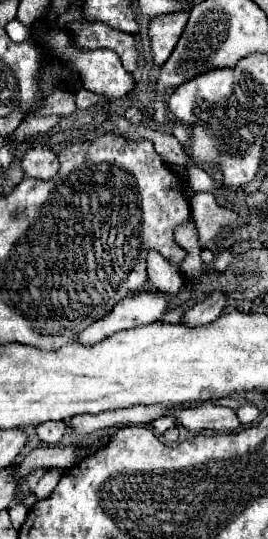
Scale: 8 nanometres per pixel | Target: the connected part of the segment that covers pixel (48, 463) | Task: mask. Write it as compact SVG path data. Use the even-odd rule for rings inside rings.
M38 447L30 455L24 457L24 461L18 465L16 475L26 477L34 469L70 469L74 463L74 447Z

